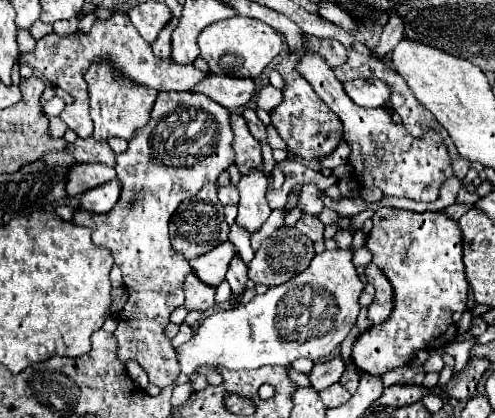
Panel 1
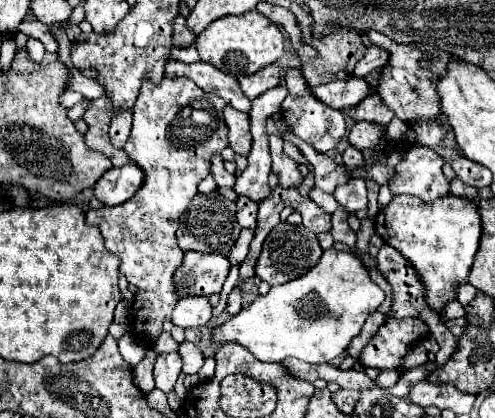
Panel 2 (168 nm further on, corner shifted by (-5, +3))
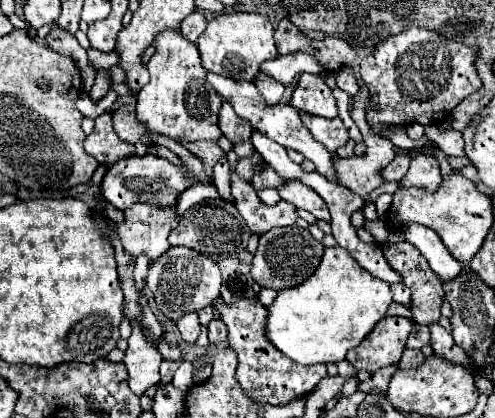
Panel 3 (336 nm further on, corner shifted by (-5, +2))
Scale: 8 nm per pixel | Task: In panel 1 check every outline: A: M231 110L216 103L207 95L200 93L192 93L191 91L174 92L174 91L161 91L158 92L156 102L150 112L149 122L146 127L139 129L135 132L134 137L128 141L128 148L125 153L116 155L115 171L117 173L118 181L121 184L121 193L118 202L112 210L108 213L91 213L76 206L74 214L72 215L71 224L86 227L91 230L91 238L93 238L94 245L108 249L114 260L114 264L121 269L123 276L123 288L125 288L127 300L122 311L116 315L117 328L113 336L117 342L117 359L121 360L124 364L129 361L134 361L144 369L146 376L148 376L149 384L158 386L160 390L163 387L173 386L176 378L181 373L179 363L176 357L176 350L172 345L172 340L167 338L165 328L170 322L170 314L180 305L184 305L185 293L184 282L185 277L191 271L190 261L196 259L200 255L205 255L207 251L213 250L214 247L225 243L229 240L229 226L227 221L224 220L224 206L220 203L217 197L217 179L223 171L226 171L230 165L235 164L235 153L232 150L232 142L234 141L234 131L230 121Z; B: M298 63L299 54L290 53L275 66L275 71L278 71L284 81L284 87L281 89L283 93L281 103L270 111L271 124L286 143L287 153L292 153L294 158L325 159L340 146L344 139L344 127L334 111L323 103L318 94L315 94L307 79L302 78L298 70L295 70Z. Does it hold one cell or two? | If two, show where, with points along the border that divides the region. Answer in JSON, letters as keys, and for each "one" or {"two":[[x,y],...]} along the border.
{"A":{"two":[[215,184],[208,182],[193,196],[185,199],[168,221],[171,246],[189,261]]},"B":"one"}

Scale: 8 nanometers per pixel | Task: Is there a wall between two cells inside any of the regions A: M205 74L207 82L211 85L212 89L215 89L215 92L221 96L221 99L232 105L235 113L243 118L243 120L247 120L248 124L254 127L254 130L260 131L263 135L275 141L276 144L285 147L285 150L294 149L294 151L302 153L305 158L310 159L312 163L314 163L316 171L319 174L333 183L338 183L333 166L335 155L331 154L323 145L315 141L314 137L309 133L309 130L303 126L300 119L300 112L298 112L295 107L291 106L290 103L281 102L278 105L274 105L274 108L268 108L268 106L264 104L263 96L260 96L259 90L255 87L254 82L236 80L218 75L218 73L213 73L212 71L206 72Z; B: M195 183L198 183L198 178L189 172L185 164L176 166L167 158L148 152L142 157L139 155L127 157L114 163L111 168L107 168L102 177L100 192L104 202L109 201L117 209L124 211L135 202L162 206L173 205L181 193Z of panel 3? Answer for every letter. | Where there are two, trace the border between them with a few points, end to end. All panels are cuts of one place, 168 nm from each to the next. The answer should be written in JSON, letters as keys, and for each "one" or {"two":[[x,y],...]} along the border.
{"A":"one","B":"one"}

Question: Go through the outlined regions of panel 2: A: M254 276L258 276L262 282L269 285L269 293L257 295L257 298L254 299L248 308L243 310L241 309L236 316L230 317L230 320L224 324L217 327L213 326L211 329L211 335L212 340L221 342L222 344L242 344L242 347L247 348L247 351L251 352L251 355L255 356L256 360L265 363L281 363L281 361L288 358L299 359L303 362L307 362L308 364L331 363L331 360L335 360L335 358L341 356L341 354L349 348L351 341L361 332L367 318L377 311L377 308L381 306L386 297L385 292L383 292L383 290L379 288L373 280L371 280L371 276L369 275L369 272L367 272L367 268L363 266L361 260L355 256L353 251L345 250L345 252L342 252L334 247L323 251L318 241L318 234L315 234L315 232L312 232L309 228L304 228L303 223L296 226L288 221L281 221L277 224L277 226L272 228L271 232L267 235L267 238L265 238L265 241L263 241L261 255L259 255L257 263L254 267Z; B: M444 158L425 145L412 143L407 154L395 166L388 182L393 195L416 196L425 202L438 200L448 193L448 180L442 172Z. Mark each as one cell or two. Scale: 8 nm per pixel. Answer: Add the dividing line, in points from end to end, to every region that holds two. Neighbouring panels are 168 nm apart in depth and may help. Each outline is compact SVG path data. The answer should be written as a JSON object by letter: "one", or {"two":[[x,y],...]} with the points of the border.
{"A":{"two":[[323,251],[319,259],[303,275],[270,287]]},"B":"one"}

